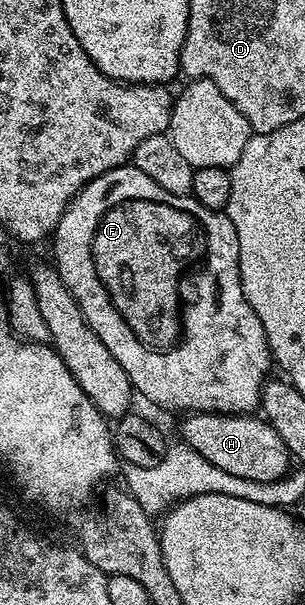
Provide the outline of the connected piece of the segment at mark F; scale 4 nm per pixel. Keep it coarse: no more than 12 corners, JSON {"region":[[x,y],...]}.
{"region":[[133,164],[53,265],[132,387],[260,409],[273,359],[226,213]]}

